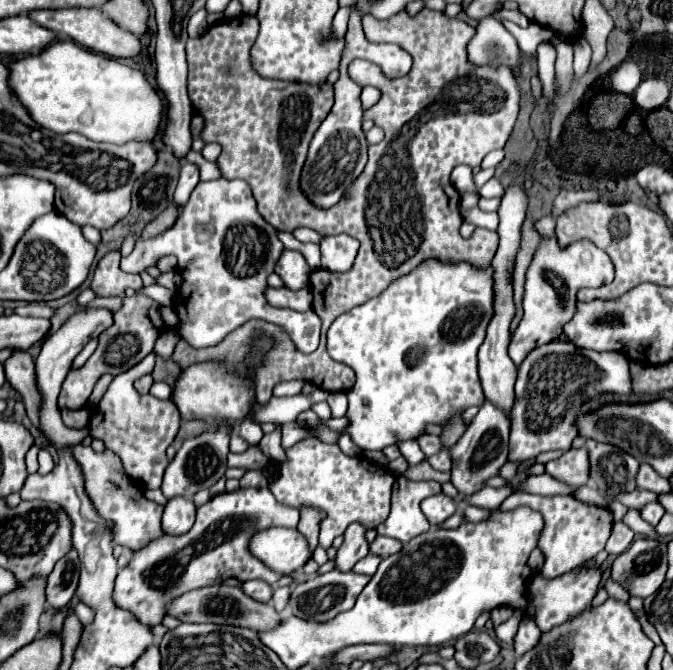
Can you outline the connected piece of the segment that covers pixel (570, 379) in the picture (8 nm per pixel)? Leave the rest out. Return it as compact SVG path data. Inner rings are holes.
M552 340L534 348L518 368L518 380L514 385L515 399L512 408L512 428L509 436L508 460L528 460L546 450L568 450L572 440L576 438L574 418L580 414L582 404L600 392L618 392L628 394L632 388L628 360L620 356L620 352L592 352L580 350L572 342Z

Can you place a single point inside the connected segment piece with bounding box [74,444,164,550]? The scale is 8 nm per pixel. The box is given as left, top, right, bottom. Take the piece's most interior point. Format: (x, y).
(136, 520)

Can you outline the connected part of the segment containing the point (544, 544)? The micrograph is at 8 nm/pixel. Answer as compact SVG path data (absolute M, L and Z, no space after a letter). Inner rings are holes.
M515 492L514 496L508 496L502 502L500 510L506 512L506 510L520 508L520 506L534 508L544 518L544 528L542 528L542 532L538 536L538 548L544 554L544 566L540 570L540 574L544 578L562 576L562 574L570 572L572 568L580 566L582 562L590 560L592 556L596 556L600 550L604 550L606 540L608 540L610 530L612 530L612 514L610 514L610 510L596 508L596 506L586 506L586 504L578 502L569 495L545 497Z

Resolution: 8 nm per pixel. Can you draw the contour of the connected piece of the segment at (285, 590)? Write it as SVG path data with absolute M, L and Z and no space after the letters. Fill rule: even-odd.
M282 586L282 588L276 588L276 590L274 590L274 596L272 596L272 600L270 600L270 604L272 604L278 612L282 612L282 610L286 608L286 604L288 604L290 592L292 592L292 586Z

